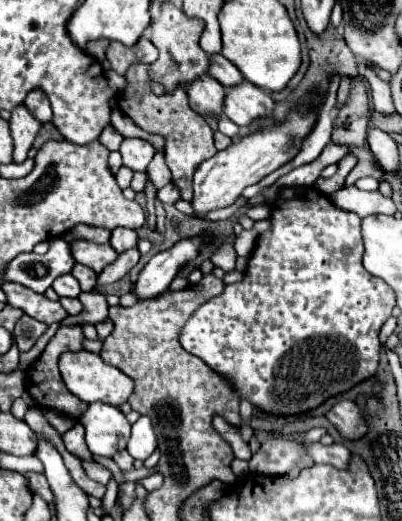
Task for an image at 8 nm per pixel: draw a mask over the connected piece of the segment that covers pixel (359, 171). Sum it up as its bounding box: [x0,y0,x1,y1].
[348,147,384,185]

